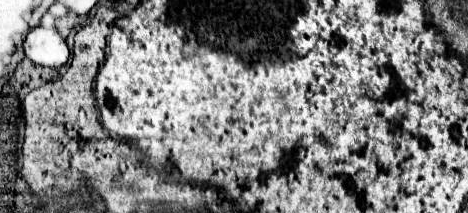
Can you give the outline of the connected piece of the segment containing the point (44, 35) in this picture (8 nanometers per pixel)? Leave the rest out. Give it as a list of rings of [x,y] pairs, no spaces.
[[[37,25],[25,39],[25,55],[41,67],[61,69],[71,53],[67,41],[55,27]]]

